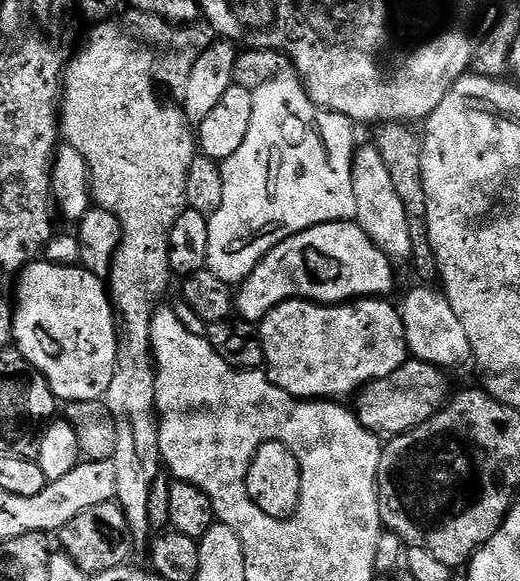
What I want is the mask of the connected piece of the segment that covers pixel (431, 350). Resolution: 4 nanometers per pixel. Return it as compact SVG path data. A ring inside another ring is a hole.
M426 284L419 287L419 290L414 290L407 296L406 304L402 304L400 308L406 343L411 355L417 361L427 362L439 368L462 366L466 361L469 363L472 355L468 336L460 325L460 316L456 316L456 312L452 310L452 304L445 293Z

